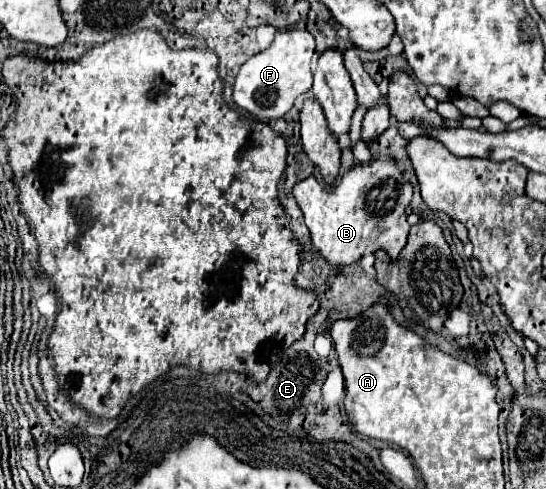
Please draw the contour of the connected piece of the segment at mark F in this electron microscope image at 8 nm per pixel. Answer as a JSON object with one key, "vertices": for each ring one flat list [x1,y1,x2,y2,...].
{"vertices":[[298,29,278,31,268,49,250,57,242,65,234,83,234,103,256,117,280,119,284,113,292,109,296,97,312,87,312,73,310,73,312,55,314,55,314,39,308,31]]}

